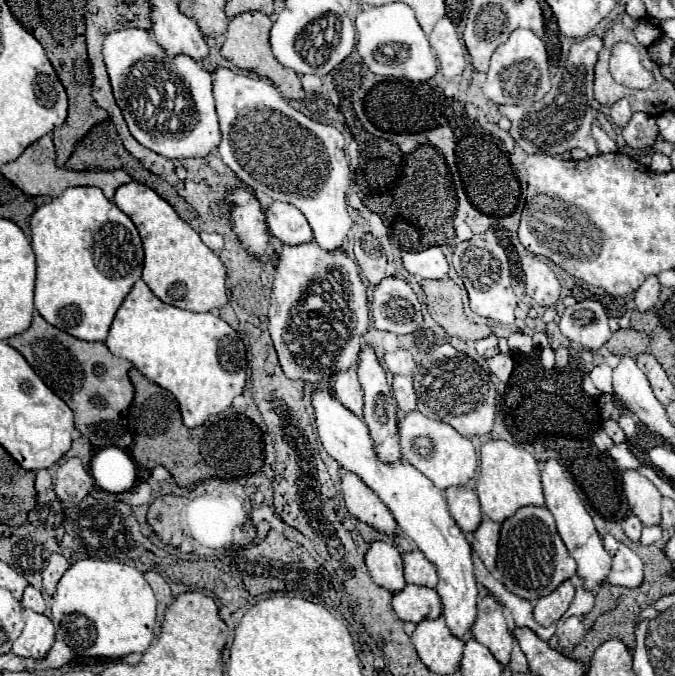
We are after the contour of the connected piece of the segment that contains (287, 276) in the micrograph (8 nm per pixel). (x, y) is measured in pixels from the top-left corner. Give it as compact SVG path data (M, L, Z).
M316 241L302 245L282 245L278 251L270 311L268 311L268 331L272 335L280 365L288 379L302 379L310 383L320 383L332 375L350 369L360 353L360 341L368 331L368 295L366 285L360 277L356 261L344 251L324 251Z

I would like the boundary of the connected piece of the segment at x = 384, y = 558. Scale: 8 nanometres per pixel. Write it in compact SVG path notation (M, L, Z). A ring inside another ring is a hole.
M374 541L366 553L366 565L372 579L390 593L400 593L406 587L402 555L394 545Z

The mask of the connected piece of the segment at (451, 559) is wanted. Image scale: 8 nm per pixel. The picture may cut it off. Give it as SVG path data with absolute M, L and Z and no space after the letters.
M322 387L314 389L312 407L324 449L344 469L356 473L382 499L382 503L392 511L400 531L408 535L416 543L416 547L436 565L440 577L436 591L442 597L442 615L446 619L446 625L458 639L466 637L472 629L472 623L476 621L478 603L478 589L472 573L472 547L464 537L462 529L448 513L444 493L410 463L380 463L372 449L372 439L368 435L366 423L352 411L348 411L332 391Z

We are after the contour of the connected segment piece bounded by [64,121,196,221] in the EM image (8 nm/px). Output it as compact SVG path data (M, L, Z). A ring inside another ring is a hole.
M102 121L102 123L94 125L94 127L86 133L86 137L78 143L76 151L74 151L72 157L66 161L64 167L66 167L66 169L74 169L74 171L112 171L112 169L124 169L134 181L144 183L146 187L152 187L152 191L156 191L158 195L164 195L164 199L168 199L168 203L172 203L172 207L176 207L176 211L180 211L180 217L182 217L184 221L190 221L190 219L196 217L196 211L174 191L172 185L168 185L166 181L162 181L162 179L156 177L154 173L146 171L146 169L142 167L142 163L140 163L138 159L134 159L134 157L124 149L124 145L122 145L122 141L120 141L120 137L118 137L118 133L116 133L112 121Z

